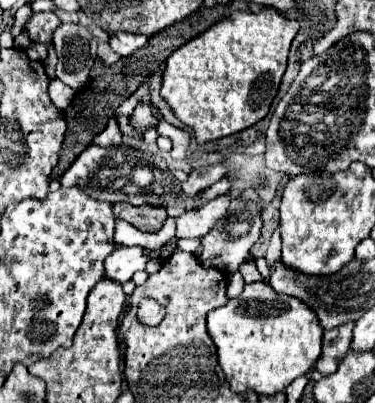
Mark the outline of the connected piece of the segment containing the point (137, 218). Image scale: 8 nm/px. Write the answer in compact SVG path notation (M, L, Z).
M115 202L113 204L115 218L123 218L125 222L133 224L141 232L159 232L163 222L167 220L167 210L163 206L131 206L129 202Z

